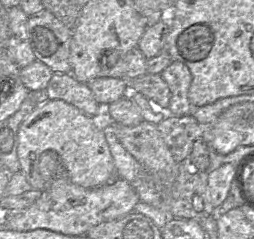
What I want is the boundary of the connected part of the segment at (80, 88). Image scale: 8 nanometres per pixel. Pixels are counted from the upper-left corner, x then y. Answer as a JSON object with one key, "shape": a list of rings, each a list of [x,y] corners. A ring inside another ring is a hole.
{"shape":[[[71,73],[53,74],[45,91],[49,100],[63,100],[88,116],[101,119],[103,107],[87,84],[77,81]]]}

